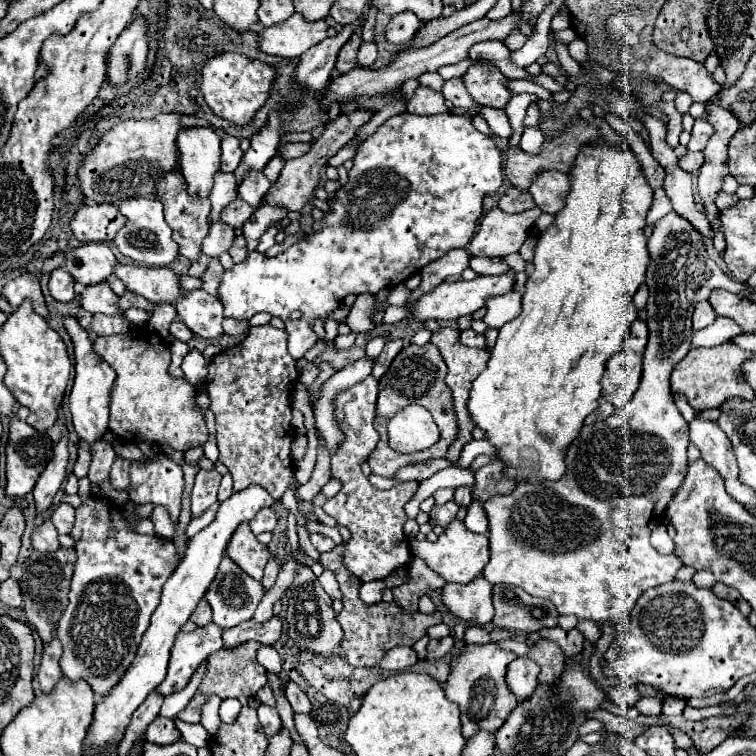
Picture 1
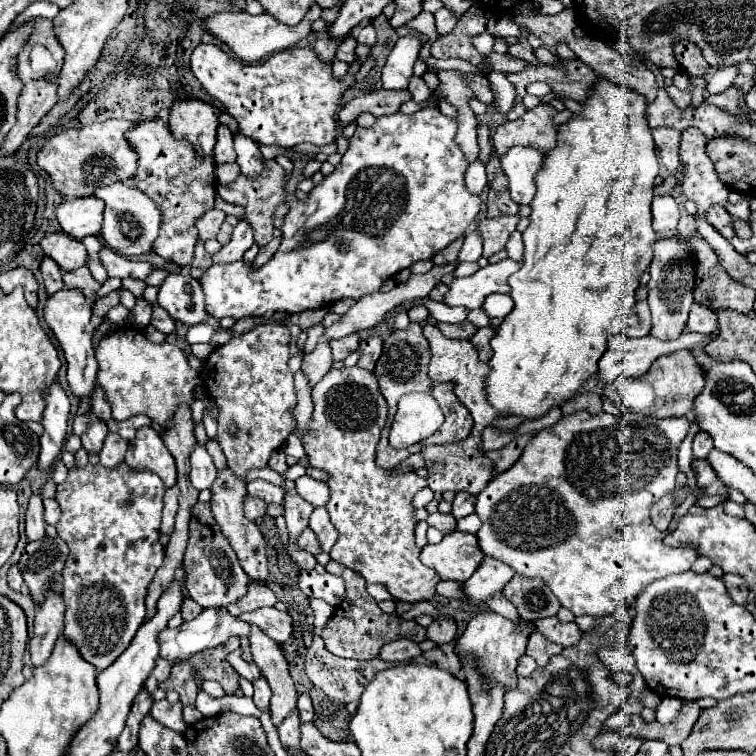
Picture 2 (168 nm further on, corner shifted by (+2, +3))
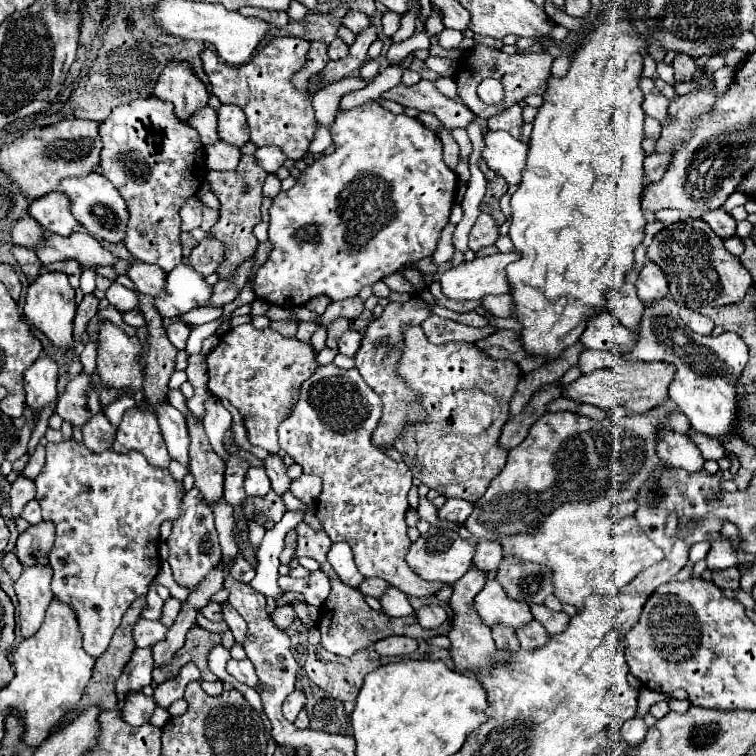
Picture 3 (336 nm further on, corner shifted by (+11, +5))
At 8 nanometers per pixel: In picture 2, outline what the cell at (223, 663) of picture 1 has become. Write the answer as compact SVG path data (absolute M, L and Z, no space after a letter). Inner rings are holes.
M230 638L230 640L226 640L224 644L220 644L220 646L216 646L216 648L202 650L202 652L194 654L194 658L190 658L188 662L178 662L178 666L172 668L168 680L166 680L160 688L162 688L164 692L166 692L166 690L176 690L176 692L180 694L180 702L182 702L184 706L196 706L198 684L204 682L204 680L214 680L214 682L222 684L224 694L232 696L232 694L240 688L240 680L242 680L242 676L240 676L240 674L230 666L230 662L224 660L224 658L226 658L226 654L230 654L230 652L236 650L236 648L240 648L240 640L238 640L238 638Z

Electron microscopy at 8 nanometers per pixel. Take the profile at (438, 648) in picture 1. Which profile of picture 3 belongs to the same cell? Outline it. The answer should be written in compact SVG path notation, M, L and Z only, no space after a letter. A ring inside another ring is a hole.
M427 604L427 606L423 606L423 608L417 610L417 620L419 620L419 624L421 624L423 628L429 628L429 630L439 628L447 618L449 618L449 616L447 616L445 608L441 608L441 606L437 606L437 604Z

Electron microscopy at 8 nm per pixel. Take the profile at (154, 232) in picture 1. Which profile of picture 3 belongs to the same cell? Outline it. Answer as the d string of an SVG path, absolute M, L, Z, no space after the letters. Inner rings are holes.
M91 172L89 176L81 178L65 178L61 180L59 192L63 192L69 198L69 210L77 218L77 222L97 240L107 240L107 242L121 242L125 236L125 226L129 222L127 214L127 204L117 192L117 188L99 172Z

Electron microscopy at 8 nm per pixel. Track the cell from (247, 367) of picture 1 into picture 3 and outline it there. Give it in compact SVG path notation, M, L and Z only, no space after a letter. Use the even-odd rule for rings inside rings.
M243 324L221 336L219 346L207 356L207 366L211 394L227 398L245 416L249 442L265 448L269 454L277 454L277 426L291 414L299 400L301 382L319 368L313 346L295 336L285 338L271 328L257 330L253 324Z

